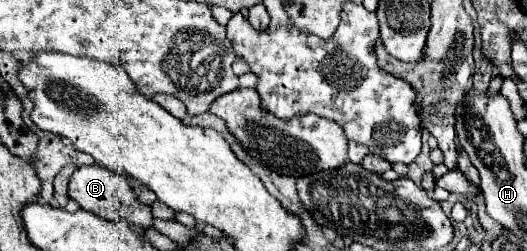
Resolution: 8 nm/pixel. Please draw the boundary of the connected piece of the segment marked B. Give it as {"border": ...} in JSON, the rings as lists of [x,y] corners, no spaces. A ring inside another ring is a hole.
{"border":[[[79,166],[69,182],[69,198],[77,200],[83,210],[93,212],[111,222],[127,220],[129,224],[137,224],[137,226],[151,226],[153,222],[151,208],[139,202],[139,198],[127,184],[127,178],[117,172],[109,172],[107,168],[101,166]]]}

